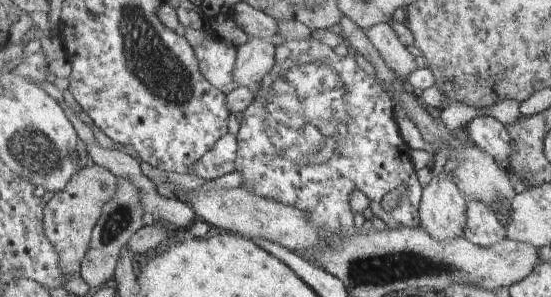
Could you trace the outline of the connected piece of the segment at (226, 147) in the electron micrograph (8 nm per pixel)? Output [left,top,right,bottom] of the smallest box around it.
[192,134,239,181]

